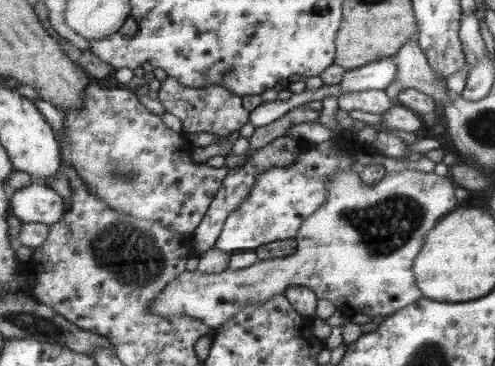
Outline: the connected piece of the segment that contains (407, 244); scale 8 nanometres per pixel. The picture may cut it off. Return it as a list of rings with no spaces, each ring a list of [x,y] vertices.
[[[352,167],[349,170],[337,170],[327,182],[327,190],[326,202],[301,222],[295,237],[295,253],[281,258],[258,260],[255,264],[239,270],[225,269],[209,274],[195,270],[185,271],[173,281],[169,281],[165,289],[153,298],[148,307],[149,312],[161,318],[167,315],[185,315],[201,320],[205,326],[215,329],[227,322],[235,312],[243,308],[261,306],[269,298],[284,294],[289,284],[309,288],[317,299],[329,300],[337,311],[346,316],[356,313],[370,317],[386,317],[404,306],[412,305],[422,296],[420,288],[416,286],[412,264],[425,242],[425,234],[440,221],[443,212],[451,212],[457,204],[451,180],[447,180],[447,176],[435,176],[433,172],[402,169],[385,174],[381,180],[367,186]]]

